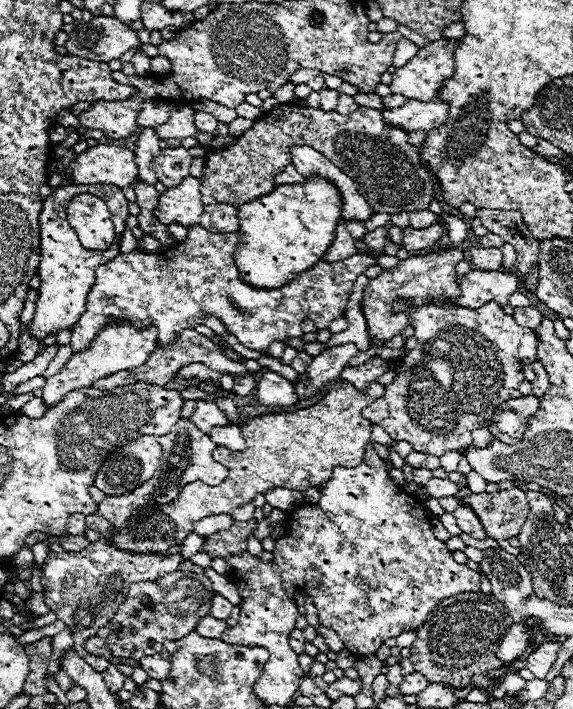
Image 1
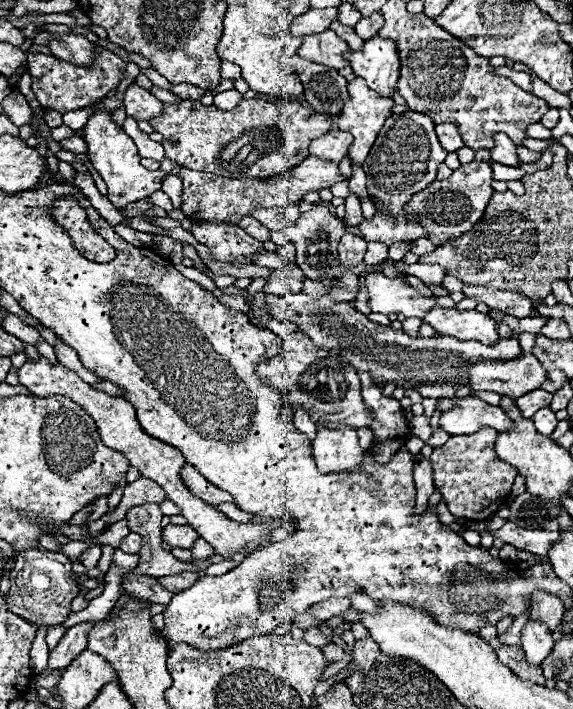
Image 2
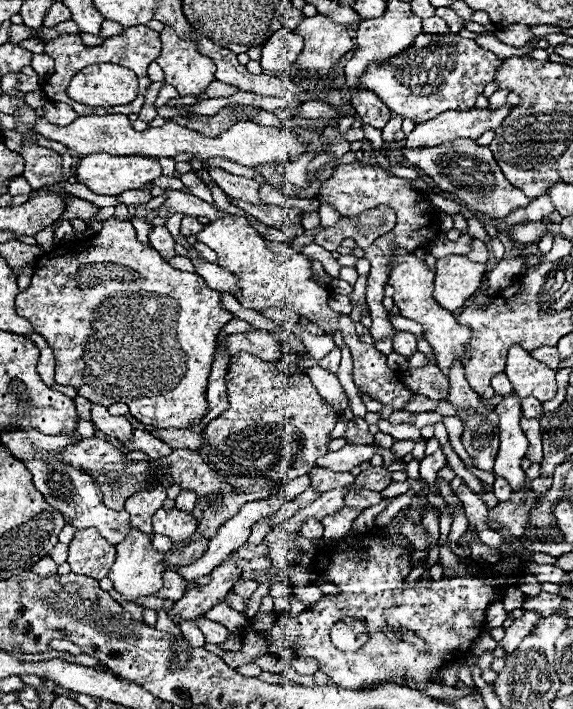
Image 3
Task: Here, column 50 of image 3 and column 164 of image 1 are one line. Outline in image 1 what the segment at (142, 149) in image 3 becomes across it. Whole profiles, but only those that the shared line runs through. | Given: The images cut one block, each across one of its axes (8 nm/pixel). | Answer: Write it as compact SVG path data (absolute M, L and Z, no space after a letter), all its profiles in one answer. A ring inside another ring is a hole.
M176 106L170 112L170 120L162 126L154 128L156 134L160 136L160 140L184 140L188 136L196 134L196 126L194 126L194 110L190 110L188 106Z

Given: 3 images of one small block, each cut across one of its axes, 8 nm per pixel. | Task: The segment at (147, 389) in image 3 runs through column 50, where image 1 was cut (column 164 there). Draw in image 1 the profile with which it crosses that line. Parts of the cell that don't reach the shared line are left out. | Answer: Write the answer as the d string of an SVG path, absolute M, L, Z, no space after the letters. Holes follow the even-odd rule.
M200 224L189 226L187 230L186 240L176 244L170 250L164 250L160 254L148 254L148 252L118 254L108 264L96 268L96 282L94 282L92 292L88 294L86 312L78 320L76 328L72 328L72 340L70 340L72 352L86 350L92 344L92 340L96 338L96 334L106 326L108 316L118 318L118 320L126 318L126 320L130 320L130 324L136 330L156 326L156 330L158 330L156 344L160 348L172 344L172 340L176 340L182 330L186 330L186 328L194 330L196 324L204 324L204 316L214 316L228 328L228 332L232 336L236 336L236 340L242 346L246 346L250 350L264 352L274 340L284 342L286 338L302 336L300 324L306 318L310 318L316 324L316 328L328 328L328 324L334 318L344 314L348 298L352 294L354 280L377 262L375 258L366 260L360 258L356 264L356 260L352 260L352 256L344 258L340 262L332 262L332 264L320 260L312 270L302 272L300 276L296 276L292 282L288 282L282 288L272 288L272 290L254 288L254 286L248 286L240 278L238 266L234 262L234 250L236 250L238 240L240 240L238 232L208 232Z

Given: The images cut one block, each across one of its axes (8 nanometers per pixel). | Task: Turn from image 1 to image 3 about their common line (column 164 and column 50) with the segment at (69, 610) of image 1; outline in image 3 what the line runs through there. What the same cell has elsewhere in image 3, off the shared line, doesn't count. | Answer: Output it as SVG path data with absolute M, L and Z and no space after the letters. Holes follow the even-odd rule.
M44 556L44 558L40 558L40 560L32 566L32 572L38 574L38 576L56 574L56 562L54 562L50 556Z

